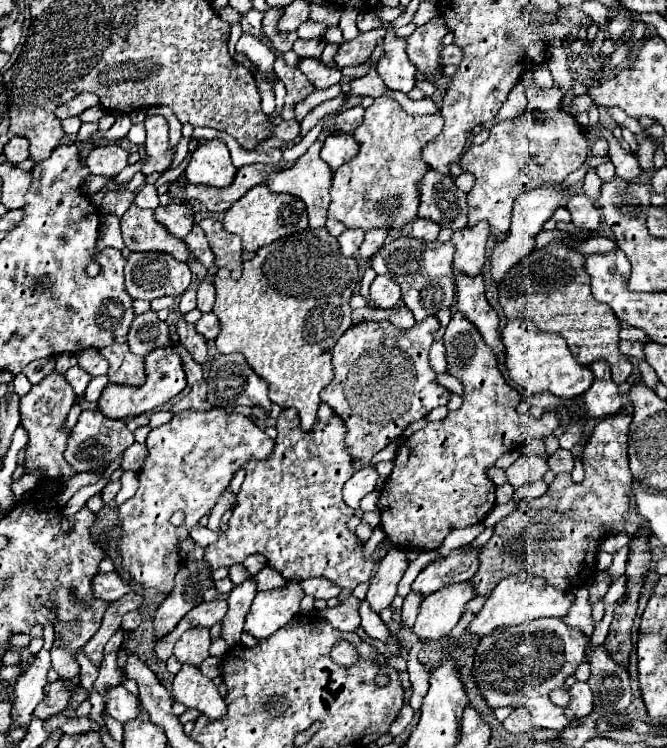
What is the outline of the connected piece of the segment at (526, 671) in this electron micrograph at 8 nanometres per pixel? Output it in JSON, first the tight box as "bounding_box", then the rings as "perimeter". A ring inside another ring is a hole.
{"bounding_box":[473,618,585,730],"perimeter":[[[539,618],[521,626],[499,628],[493,636],[481,638],[473,654],[473,678],[489,708],[523,706],[529,710],[537,728],[563,730],[569,722],[565,708],[555,706],[549,694],[565,688],[565,680],[585,658],[585,634],[565,626],[559,618]]]}

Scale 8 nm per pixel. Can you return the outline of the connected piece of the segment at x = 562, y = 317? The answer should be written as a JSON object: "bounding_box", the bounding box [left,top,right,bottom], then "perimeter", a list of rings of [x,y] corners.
{"bounding_box":[499,242,633,384],"perimeter":[[[551,242],[541,250],[529,252],[521,258],[499,282],[499,304],[505,316],[533,320],[541,332],[553,332],[567,340],[573,358],[589,366],[595,360],[605,360],[611,366],[613,382],[625,384],[633,374],[633,364],[619,352],[619,320],[613,310],[593,300],[589,290],[589,276],[583,270],[583,254],[565,244]]]}

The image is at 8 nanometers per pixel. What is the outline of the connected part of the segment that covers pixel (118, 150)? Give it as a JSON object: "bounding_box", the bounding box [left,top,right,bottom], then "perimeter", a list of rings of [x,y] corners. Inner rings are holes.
{"bounding_box":[87,144,129,178],"perimeter":[[[117,144],[99,146],[89,154],[87,166],[89,166],[91,174],[101,174],[101,176],[113,178],[127,166],[127,156],[129,156],[129,152]]]}

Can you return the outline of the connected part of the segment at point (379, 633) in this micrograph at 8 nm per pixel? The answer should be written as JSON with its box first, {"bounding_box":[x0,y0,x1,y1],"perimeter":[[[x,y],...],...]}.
{"bounding_box":[359,600,389,642],"perimeter":[[[365,600],[359,604],[359,616],[361,616],[361,628],[363,628],[369,636],[373,636],[373,638],[377,638],[377,640],[381,640],[381,642],[387,640],[387,636],[389,636],[387,626],[381,622],[381,618],[379,618],[375,612],[371,612],[369,604],[365,604]]]}

